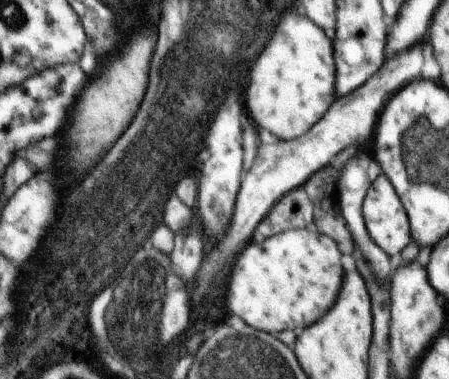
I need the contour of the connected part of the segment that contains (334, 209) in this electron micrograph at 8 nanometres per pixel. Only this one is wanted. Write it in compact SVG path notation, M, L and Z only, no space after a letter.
M325 166L302 187L315 206L314 227L333 238L343 255L352 255L354 242L341 212L338 180L339 172L333 166Z

